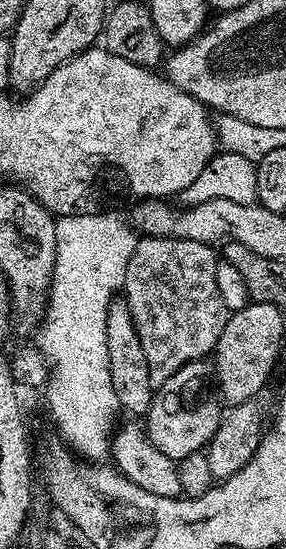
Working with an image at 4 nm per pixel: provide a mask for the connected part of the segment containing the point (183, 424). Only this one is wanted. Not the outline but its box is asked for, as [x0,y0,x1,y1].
[144,360,224,460]

